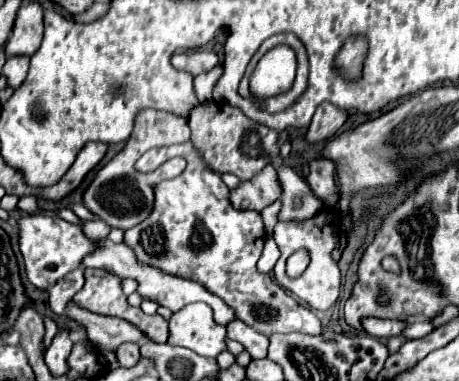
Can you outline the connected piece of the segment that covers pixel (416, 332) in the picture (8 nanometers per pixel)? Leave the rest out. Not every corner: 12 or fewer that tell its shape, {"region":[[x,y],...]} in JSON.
{"region":[[406,326],[402,336],[408,340],[422,338],[434,326]]}

